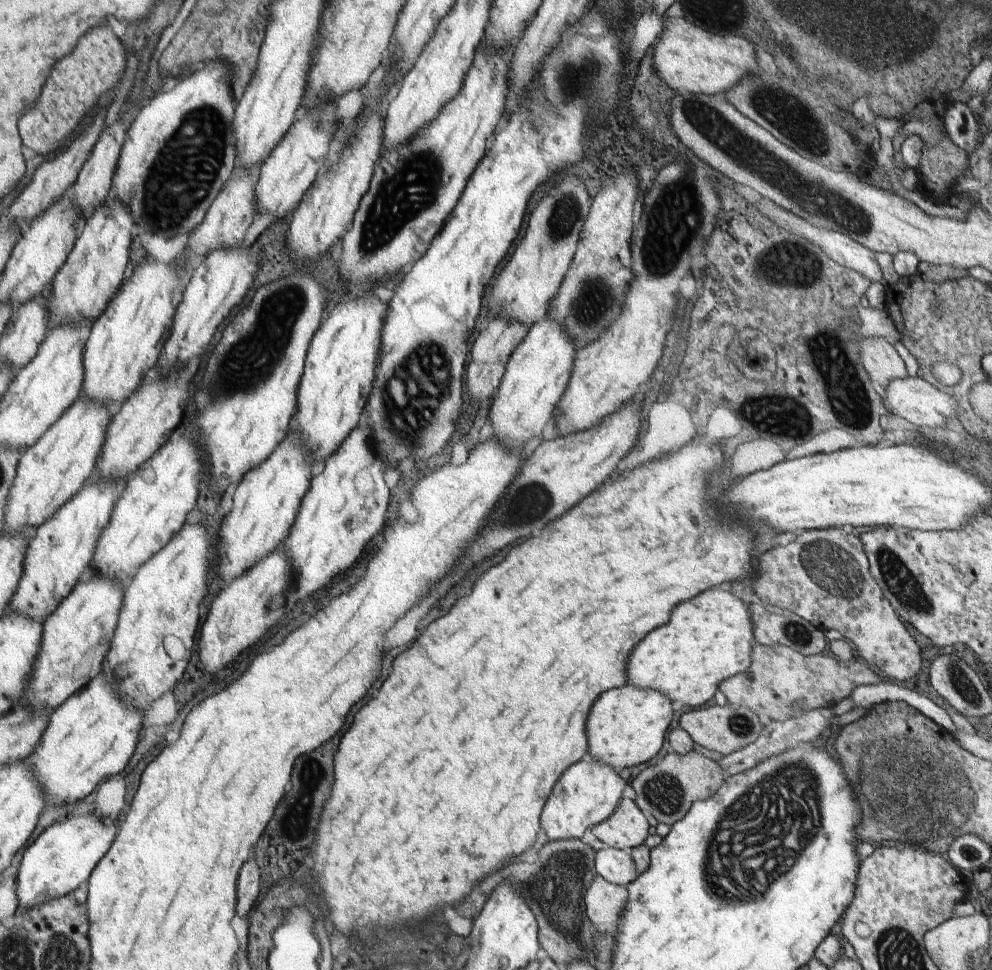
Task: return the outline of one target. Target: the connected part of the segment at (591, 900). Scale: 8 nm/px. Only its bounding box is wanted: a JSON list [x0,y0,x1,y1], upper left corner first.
[585,876,627,936]

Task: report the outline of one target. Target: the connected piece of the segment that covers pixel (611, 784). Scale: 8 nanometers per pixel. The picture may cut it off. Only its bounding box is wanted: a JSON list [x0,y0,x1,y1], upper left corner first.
[541,757,626,841]

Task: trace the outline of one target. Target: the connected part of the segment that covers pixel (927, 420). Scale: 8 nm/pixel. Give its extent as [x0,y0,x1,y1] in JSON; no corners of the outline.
[882,376,959,432]

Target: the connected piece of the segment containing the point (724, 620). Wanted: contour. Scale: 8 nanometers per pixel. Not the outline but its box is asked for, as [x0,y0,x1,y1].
[626,588,755,709]

